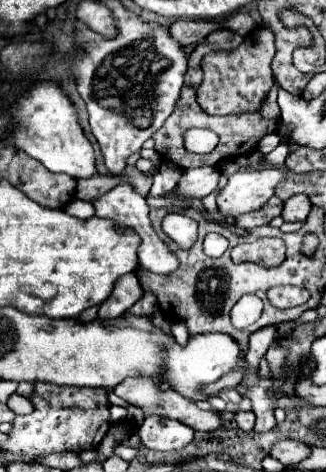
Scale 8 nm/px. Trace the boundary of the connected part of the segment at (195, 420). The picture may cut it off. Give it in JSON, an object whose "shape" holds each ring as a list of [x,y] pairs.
{"shape":[[[135,376],[135,378],[127,378],[125,382],[121,382],[119,386],[115,386],[113,390],[119,398],[135,404],[135,406],[141,406],[145,410],[145,414],[159,414],[159,416],[167,416],[167,418],[173,418],[173,420],[179,420],[187,426],[191,426],[193,430],[197,432],[211,432],[211,430],[217,430],[221,426],[225,426],[223,422],[223,416],[221,412],[213,412],[213,410],[203,410],[197,402],[177,394],[175,390],[169,390],[169,392],[159,392],[155,388],[155,382],[153,378],[141,378],[141,376]]]}

